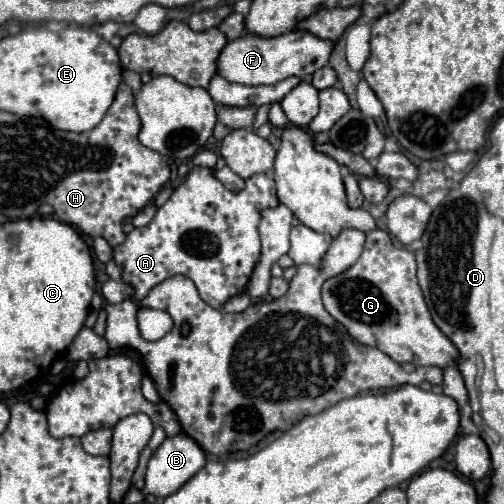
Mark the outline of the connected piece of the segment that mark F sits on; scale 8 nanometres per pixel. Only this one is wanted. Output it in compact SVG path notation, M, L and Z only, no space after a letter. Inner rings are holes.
M291 30L287 34L273 38L245 32L241 38L227 42L227 46L221 50L221 56L217 58L217 74L237 84L249 84L249 86L277 84L289 76L303 78L323 68L329 60L331 50L333 50L333 42L321 40L303 30Z

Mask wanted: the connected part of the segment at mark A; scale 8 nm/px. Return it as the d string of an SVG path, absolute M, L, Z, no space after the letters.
M193 166L185 178L185 182L173 190L171 198L157 210L153 220L143 228L133 228L125 242L113 248L113 260L123 266L121 280L135 288L133 300L143 300L151 288L161 284L165 278L183 274L195 282L199 296L211 306L221 308L225 300L235 294L245 292L245 286L251 278L251 272L261 256L261 242L259 242L259 210L263 206L277 206L279 200L275 196L275 182L267 174L251 176L245 182L241 192L227 190L215 176L211 168Z

